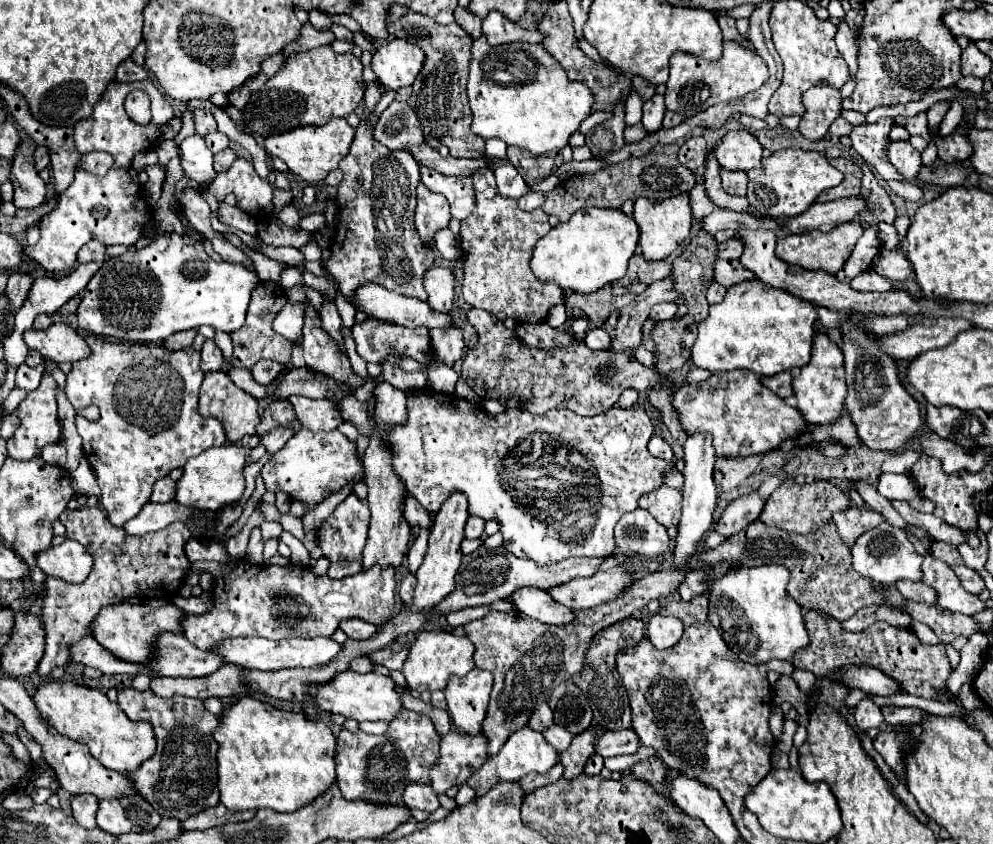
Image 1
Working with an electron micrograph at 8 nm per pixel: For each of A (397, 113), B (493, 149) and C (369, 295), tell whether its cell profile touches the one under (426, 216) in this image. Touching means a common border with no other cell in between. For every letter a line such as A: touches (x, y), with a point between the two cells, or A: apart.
A: apart
B: apart
C: apart

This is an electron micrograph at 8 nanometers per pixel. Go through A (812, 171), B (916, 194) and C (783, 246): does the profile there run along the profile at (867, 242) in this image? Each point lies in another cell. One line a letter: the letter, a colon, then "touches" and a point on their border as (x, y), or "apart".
A: apart
B: apart
C: touches (853, 248)

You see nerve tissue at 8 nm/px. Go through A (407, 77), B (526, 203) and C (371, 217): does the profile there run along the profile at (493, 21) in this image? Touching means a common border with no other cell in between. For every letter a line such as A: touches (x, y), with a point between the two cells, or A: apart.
A: apart
B: apart
C: apart

